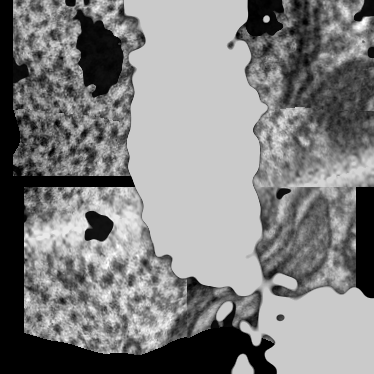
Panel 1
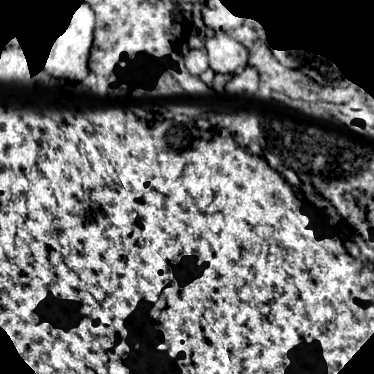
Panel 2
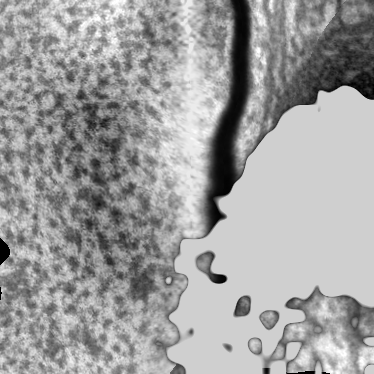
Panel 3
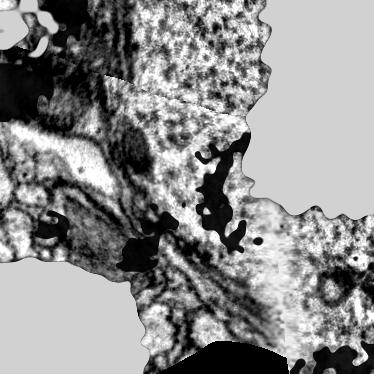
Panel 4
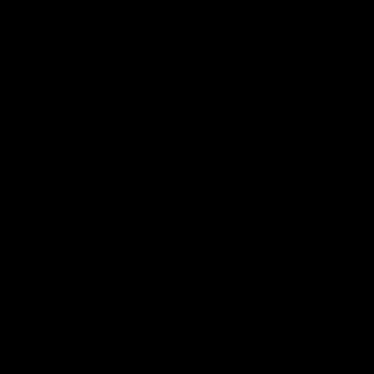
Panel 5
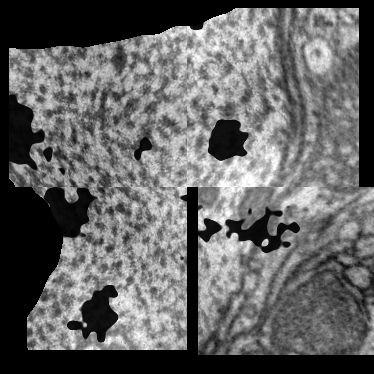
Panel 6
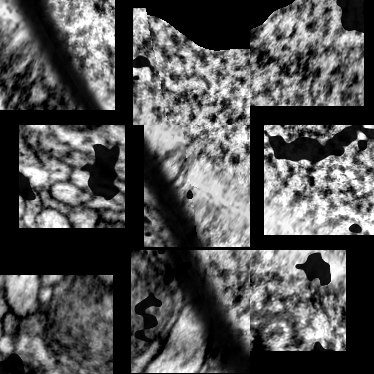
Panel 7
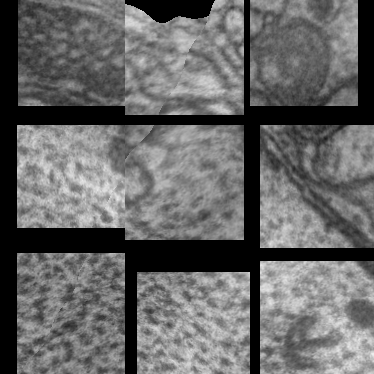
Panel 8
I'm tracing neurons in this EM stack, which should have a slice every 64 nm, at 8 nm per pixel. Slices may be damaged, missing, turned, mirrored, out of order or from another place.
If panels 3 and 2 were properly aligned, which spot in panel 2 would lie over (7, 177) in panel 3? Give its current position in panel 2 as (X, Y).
(11, 311)

